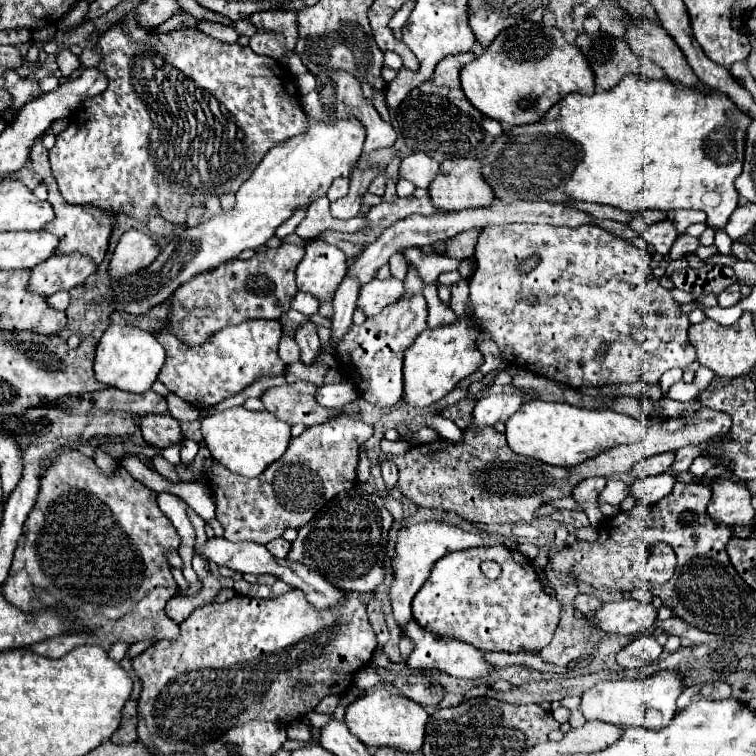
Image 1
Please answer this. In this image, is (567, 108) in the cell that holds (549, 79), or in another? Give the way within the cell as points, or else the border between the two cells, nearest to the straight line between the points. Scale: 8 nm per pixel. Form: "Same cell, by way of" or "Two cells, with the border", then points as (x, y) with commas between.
Two cells, with the border (548, 114), (549, 110), (552, 110), (553, 106), (556, 106), (557, 102), (562, 100), (562, 97), (572, 93), (582, 94)

